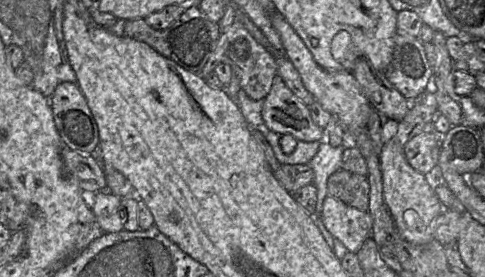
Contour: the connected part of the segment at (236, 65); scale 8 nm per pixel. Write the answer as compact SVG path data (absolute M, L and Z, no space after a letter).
M237 20L219 36L214 51L197 75L204 80L207 75L214 72L219 63L230 65L232 74L239 80L241 90L252 100L265 99L277 72L276 58L260 45L244 28L243 24Z

